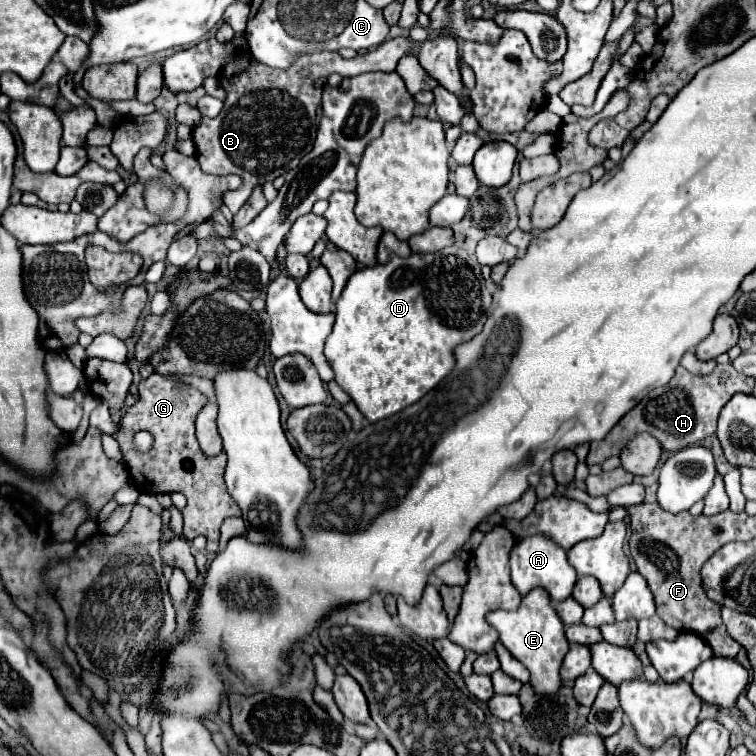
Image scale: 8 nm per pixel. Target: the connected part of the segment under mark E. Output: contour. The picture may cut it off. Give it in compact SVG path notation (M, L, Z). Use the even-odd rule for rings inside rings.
M536 587L522 597L522 603L514 611L492 611L486 615L486 621L498 631L500 643L522 661L532 673L532 687L538 693L556 693L562 685L560 665L568 653L568 639L564 637L564 623L556 615L546 589Z

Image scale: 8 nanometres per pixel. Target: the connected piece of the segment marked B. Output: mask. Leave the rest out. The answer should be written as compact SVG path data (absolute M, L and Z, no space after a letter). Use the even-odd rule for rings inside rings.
M396 37L364 55L356 55L354 59L342 59L338 53L330 51L312 53L300 57L286 71L254 61L250 51L228 57L224 69L220 71L220 83L226 91L224 109L214 119L202 117L194 127L194 143L198 147L198 163L202 171L218 177L236 173L244 179L244 185L238 191L224 193L226 207L232 213L238 213L254 187L288 173L312 149L316 137L316 107L320 105L322 95L320 89L314 89L314 79L328 77L330 73L354 77L368 71L394 71L412 45L414 43L410 39Z

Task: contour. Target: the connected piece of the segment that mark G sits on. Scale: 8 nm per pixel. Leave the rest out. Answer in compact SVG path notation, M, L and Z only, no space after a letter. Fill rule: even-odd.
M154 375L138 385L140 401L134 403L118 421L118 431L114 439L120 443L124 463L128 465L132 483L142 493L174 493L180 491L186 495L188 503L182 511L184 515L184 539L192 541L198 535L208 539L208 551L218 549L220 525L228 517L240 517L240 509L234 499L228 495L224 485L224 467L226 455L206 457L198 447L194 435L194 419L198 411L208 403L196 387L180 383L168 375ZM136 431L148 431L154 437L154 447L146 455L132 453L132 437Z

